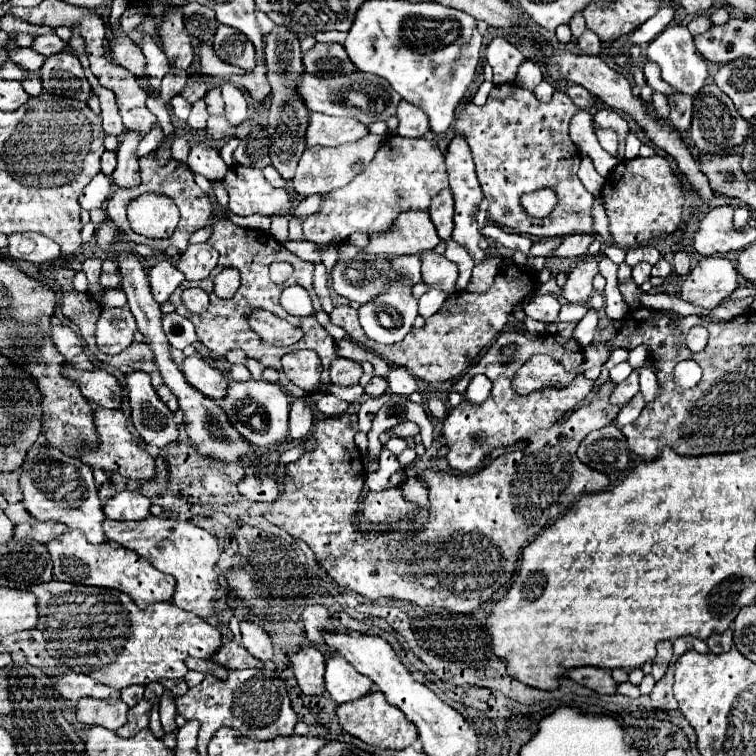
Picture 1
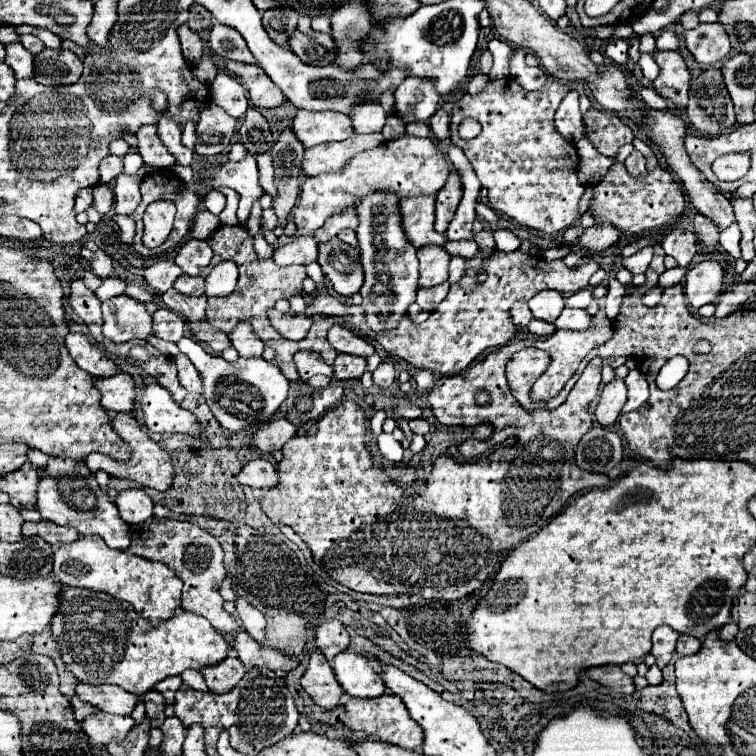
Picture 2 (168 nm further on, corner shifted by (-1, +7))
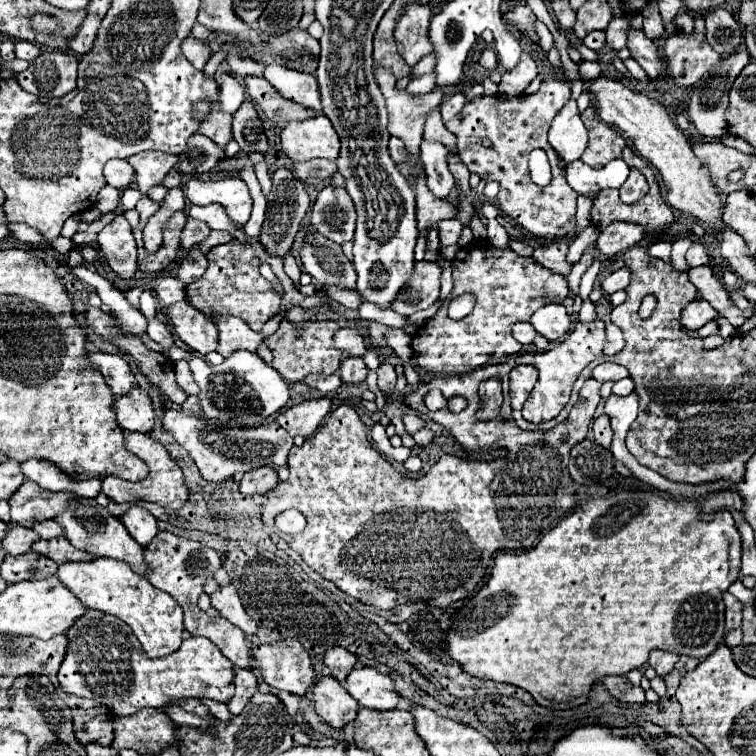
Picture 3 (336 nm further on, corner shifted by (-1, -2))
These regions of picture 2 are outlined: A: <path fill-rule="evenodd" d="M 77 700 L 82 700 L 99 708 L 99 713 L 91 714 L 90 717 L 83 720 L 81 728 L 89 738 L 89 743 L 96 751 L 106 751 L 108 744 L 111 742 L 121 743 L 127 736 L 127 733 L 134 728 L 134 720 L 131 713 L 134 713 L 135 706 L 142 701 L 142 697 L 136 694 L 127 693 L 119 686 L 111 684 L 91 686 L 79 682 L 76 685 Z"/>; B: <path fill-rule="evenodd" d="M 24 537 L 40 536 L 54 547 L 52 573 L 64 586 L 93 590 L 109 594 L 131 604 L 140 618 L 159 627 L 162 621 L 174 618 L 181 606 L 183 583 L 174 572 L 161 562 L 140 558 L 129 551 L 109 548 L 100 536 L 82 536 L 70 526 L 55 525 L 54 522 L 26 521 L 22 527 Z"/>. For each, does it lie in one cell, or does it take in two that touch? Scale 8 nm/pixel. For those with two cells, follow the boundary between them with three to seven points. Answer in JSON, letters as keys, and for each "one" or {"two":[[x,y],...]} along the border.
{"A":{"two":[[99,711],[102,710],[124,716],[129,715]]},"B":{"two":[[80,535],[74,541],[55,548]]}}

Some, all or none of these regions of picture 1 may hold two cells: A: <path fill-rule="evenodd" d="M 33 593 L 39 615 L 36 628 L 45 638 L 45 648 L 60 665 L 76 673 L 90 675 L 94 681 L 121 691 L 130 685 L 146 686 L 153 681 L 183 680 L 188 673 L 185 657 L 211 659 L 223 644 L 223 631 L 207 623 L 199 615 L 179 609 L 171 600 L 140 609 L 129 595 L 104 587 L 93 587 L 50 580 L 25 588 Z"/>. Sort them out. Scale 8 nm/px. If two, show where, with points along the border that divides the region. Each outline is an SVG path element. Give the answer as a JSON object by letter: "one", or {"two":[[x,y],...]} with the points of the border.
{"A":"one"}

